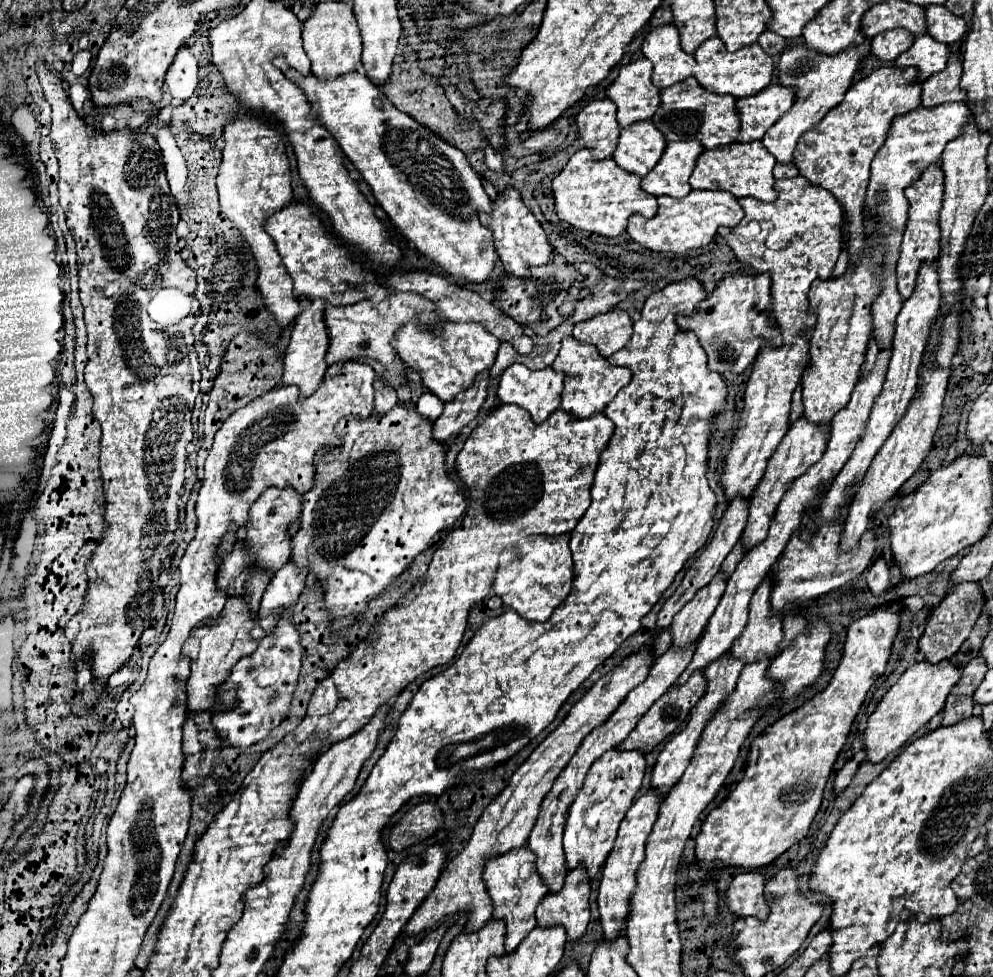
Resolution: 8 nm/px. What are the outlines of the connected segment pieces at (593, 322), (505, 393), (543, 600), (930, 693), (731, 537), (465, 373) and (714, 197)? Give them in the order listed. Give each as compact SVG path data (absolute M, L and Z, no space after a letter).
M608 311L582 321L574 327L572 337L580 343L592 343L604 357L622 349L632 337L632 321L626 311Z
M516 363L516 365L510 365L502 373L500 383L498 383L498 397L502 399L502 403L520 405L522 409L526 409L532 415L532 421L542 423L560 407L562 389L564 389L564 375L554 371L552 367L540 369L540 371L530 371L530 369L526 369L526 365Z
M534 535L528 537L516 551L514 549L504 551L494 579L494 593L502 599L502 603L518 611L518 615L528 621L538 621L538 623L548 621L554 609L560 603L564 603L564 599L572 591L574 563L568 541L570 541L568 535L558 535L558 537Z
M944 659L942 663L928 663L918 661L912 667L908 667L900 679L888 689L888 693L878 703L876 711L868 717L864 747L868 749L868 759L872 763L882 761L888 753L902 747L920 727L924 727L942 707L950 693L950 689L956 685L956 681L962 675L962 667L954 665L952 661Z
M736 497L736 499L732 499L728 503L728 509L726 509L724 517L720 519L718 529L714 531L712 541L708 541L706 547L702 549L702 553L696 557L696 561L690 563L690 567L686 569L686 575L684 575L682 583L670 595L670 599L666 599L662 611L658 613L658 629L668 627L668 623L672 623L672 617L680 611L680 607L684 607L684 603L688 603L688 599L692 597L692 593L696 593L700 587L704 587L704 583L708 583L708 579L712 579L712 575L720 569L720 565L726 559L726 555L732 551L732 547L736 545L736 541L742 537L742 531L746 527L746 519L748 519L748 507L750 507L750 499L748 497Z
M406 323L398 333L396 333L396 339L394 339L394 345L398 349L398 355L400 359L406 363L406 367L414 369L420 377L422 377L422 383L440 399L440 401L454 401L458 393L466 391L476 375L488 371L492 365L494 365L494 359L496 359L496 353L498 353L498 347L500 347L500 341L488 333L484 327L480 327L480 323L442 323L442 337L436 337L432 335L428 329L422 329L418 327L416 323Z
M690 191L682 199L658 197L658 213L652 219L634 215L628 219L628 235L642 247L658 253L688 253L692 249L706 247L718 227L736 227L744 217L744 211L732 193L726 191Z

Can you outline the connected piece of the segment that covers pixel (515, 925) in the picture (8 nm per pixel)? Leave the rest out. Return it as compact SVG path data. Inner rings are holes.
M526 847L508 851L504 855L494 857L488 861L484 869L484 881L490 893L490 899L494 903L492 919L502 919L506 923L506 937L504 937L504 949L506 953L516 951L516 947L528 937L528 933L536 927L534 911L542 897L548 893L548 887L540 883L540 875L536 875L536 865L532 859L532 851Z

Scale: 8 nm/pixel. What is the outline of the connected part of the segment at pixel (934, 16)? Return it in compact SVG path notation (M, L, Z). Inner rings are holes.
M944 5L926 7L926 23L928 23L928 35L948 45L962 41L968 29L966 21L958 15L952 15Z

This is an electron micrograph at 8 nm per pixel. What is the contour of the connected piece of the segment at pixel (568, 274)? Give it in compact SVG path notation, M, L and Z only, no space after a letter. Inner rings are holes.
M552 261L552 263L544 265L544 267L534 267L532 269L532 279L504 277L502 291L496 297L496 305L500 309L504 309L508 315L512 315L512 319L520 321L522 325L532 327L540 335L546 335L550 329L554 329L560 323L558 307L564 301L564 295L566 295L568 287L572 287L572 283L578 281L578 279L582 279L582 275L574 267L558 267ZM542 313L548 315L546 323L540 323Z

